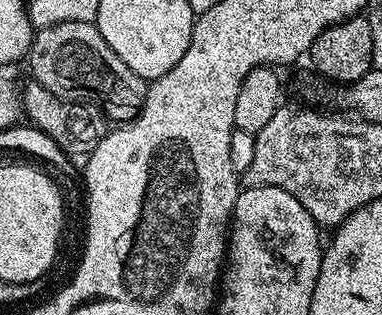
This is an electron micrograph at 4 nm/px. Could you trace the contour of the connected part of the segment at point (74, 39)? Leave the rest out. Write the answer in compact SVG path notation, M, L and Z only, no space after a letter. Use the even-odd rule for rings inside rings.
M68 21L36 30L27 54L28 61L32 80L69 101L100 105L110 122L132 121L141 114L147 82L107 47L107 39L103 39L94 22Z

